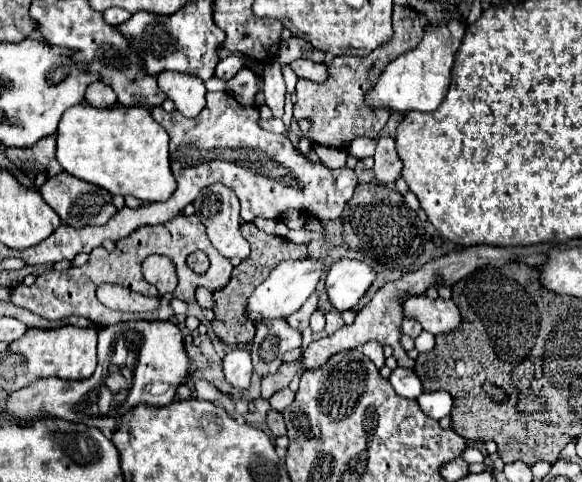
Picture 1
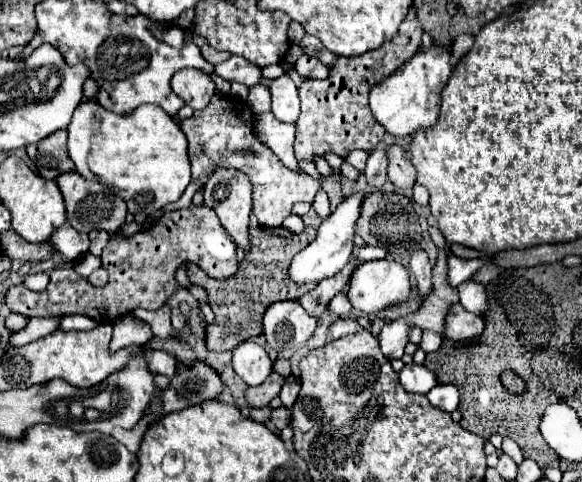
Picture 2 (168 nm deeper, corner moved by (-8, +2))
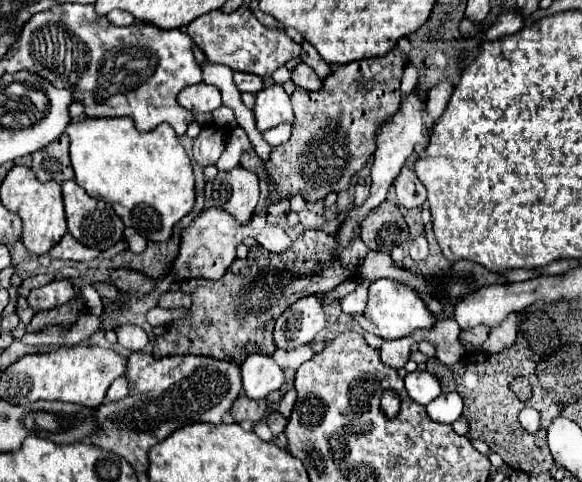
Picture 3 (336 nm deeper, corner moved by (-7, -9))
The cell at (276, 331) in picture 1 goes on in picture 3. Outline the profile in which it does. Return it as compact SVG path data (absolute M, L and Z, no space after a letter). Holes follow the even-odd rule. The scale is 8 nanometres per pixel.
M307 295L293 303L275 323L275 343L279 349L295 349L315 341L325 329L321 295Z

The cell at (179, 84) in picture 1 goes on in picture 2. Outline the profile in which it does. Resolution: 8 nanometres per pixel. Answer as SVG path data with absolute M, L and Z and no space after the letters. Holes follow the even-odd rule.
M184 68L174 74L172 90L194 110L202 110L208 106L214 96L214 82L204 72L196 72L196 68Z

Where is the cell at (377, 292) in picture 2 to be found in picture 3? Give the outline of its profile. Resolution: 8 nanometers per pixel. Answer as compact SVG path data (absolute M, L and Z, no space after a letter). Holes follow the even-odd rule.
M377 279L371 283L369 287L369 303L365 307L365 317L377 325L377 329L381 331L379 337L385 341L393 341L393 339L403 339L409 337L415 331L423 331L423 329L431 329L435 325L435 315L427 309L425 301L407 285L391 281L391 279Z

